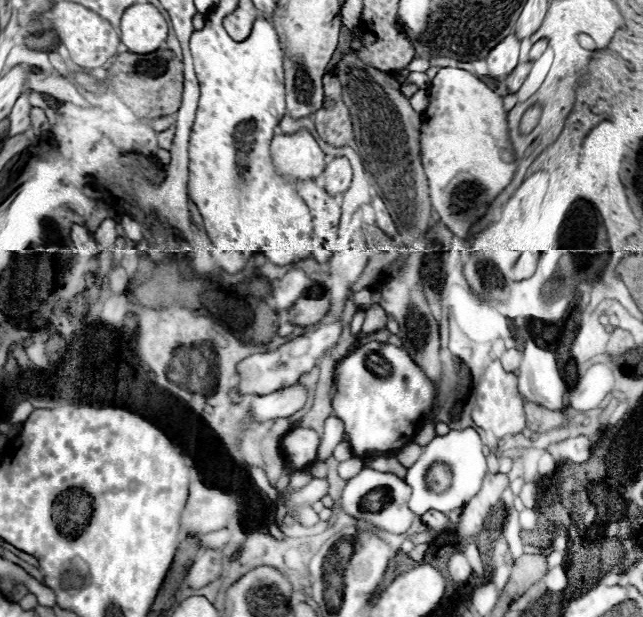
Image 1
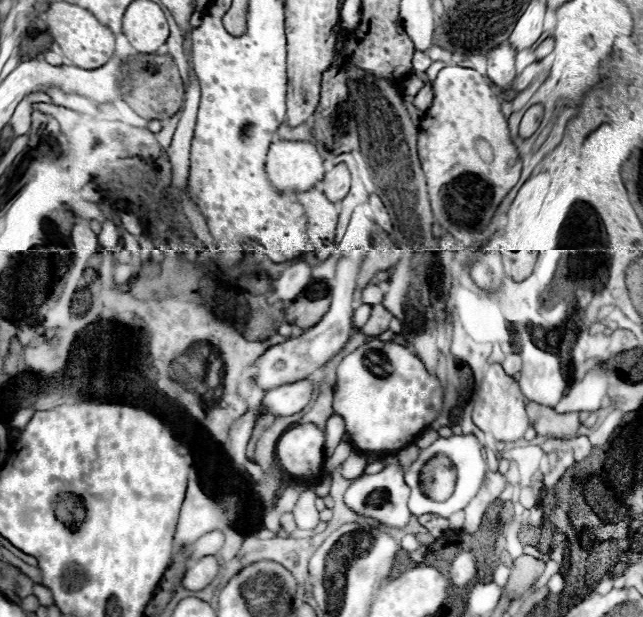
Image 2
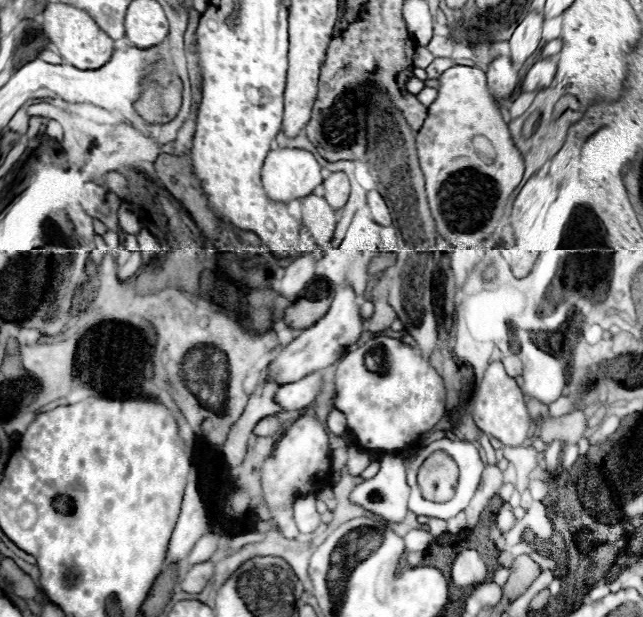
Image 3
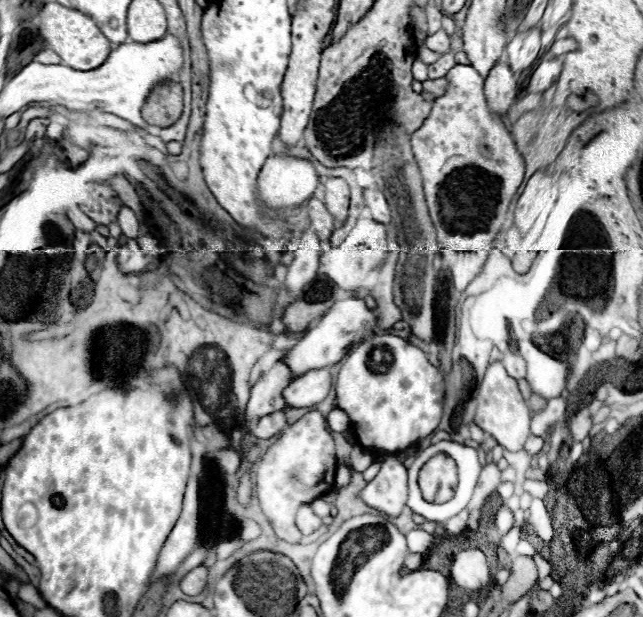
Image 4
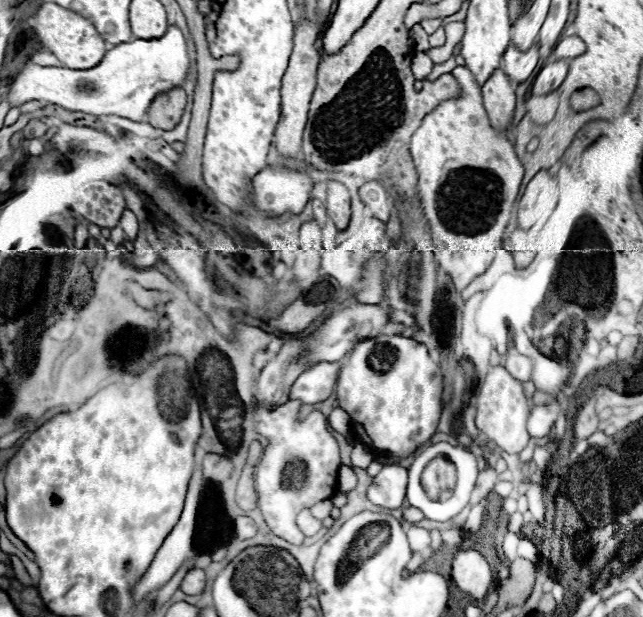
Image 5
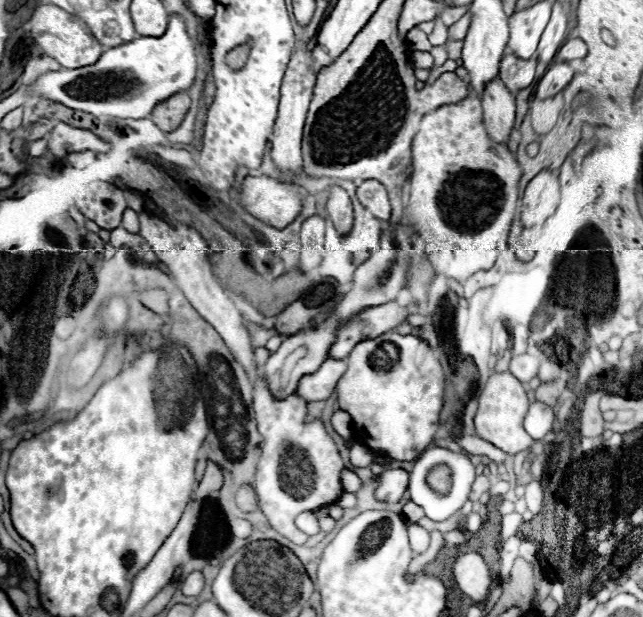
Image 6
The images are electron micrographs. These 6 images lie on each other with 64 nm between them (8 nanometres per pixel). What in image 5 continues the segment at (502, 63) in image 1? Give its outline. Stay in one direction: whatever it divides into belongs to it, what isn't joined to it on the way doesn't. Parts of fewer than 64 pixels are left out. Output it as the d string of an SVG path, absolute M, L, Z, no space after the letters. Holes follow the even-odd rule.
M502 68L494 70L494 74L484 82L482 98L492 126L504 132L514 114L516 96L514 96L514 84Z

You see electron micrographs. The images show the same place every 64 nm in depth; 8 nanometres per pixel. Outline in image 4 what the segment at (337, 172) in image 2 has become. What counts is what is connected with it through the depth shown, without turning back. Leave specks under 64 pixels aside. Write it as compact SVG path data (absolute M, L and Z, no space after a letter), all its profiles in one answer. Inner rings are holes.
M328 178L324 186L326 186L324 202L326 202L330 214L338 220L338 224L342 224L348 216L348 198L350 198L348 184L342 178Z

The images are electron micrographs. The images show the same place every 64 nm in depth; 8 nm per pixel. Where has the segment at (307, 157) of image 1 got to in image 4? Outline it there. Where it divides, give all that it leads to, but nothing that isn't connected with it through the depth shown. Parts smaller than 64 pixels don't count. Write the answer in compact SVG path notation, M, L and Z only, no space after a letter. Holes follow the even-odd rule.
M270 154L258 176L260 198L266 206L288 208L304 204L320 184L312 160Z

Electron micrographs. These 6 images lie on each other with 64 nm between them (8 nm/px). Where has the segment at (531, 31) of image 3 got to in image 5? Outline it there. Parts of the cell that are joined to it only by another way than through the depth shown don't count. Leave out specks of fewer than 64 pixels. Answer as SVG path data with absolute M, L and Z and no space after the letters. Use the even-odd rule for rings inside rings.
M534 42L528 50L520 50L518 46L510 44L504 52L504 70L508 74L508 78L512 78L514 82L524 82L526 78L530 78L530 74L536 68L538 62L538 44Z

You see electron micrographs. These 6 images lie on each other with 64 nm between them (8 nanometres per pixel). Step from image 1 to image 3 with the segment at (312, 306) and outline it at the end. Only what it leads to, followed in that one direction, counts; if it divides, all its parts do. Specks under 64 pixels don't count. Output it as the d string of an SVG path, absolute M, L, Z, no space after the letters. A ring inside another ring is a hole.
M300 298L286 308L284 322L290 328L304 330L304 328L316 324L328 312L328 306L330 306L330 298L324 298L324 300L318 300L318 302L310 302L306 298Z

